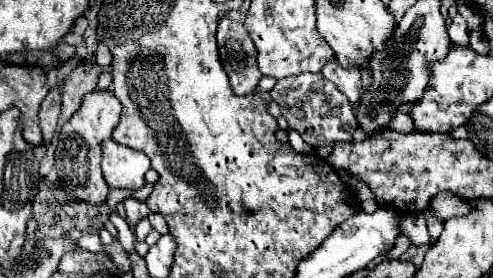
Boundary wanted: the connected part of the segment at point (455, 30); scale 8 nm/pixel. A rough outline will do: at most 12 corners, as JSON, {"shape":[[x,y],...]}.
{"shape":[[455,16],[449,38],[457,46],[469,46],[469,30],[463,16]]}

